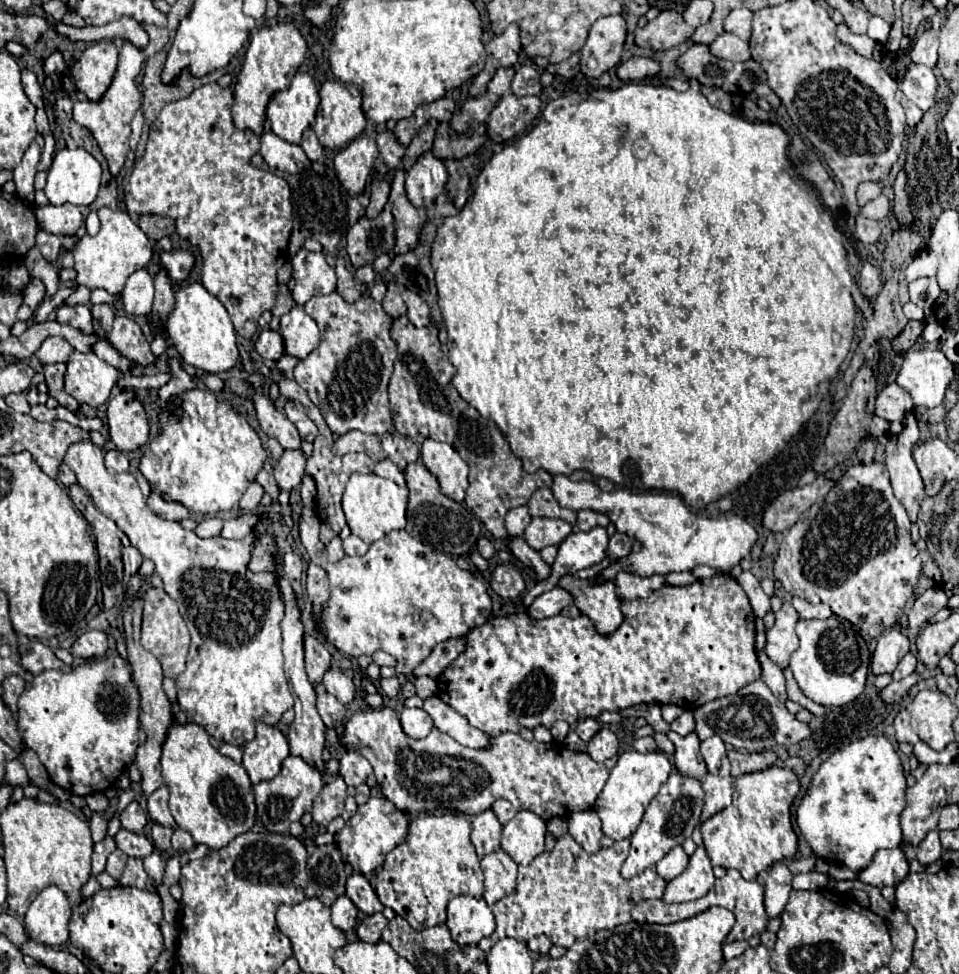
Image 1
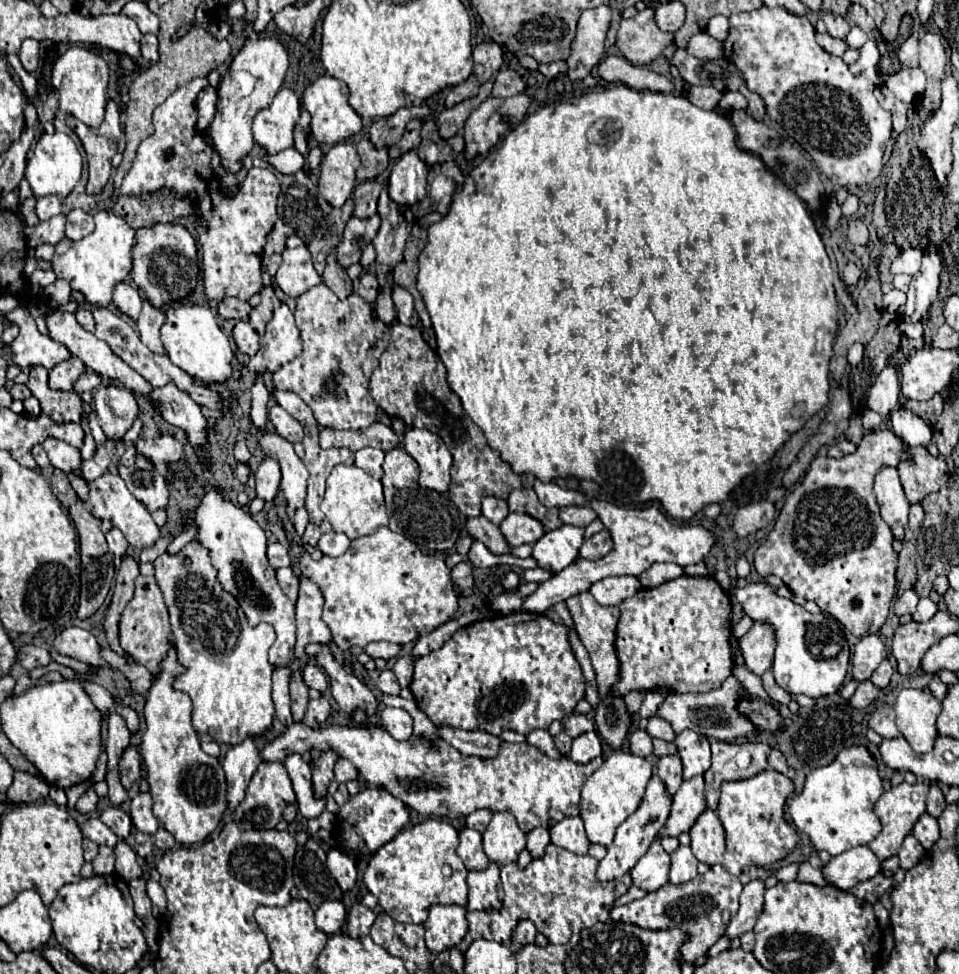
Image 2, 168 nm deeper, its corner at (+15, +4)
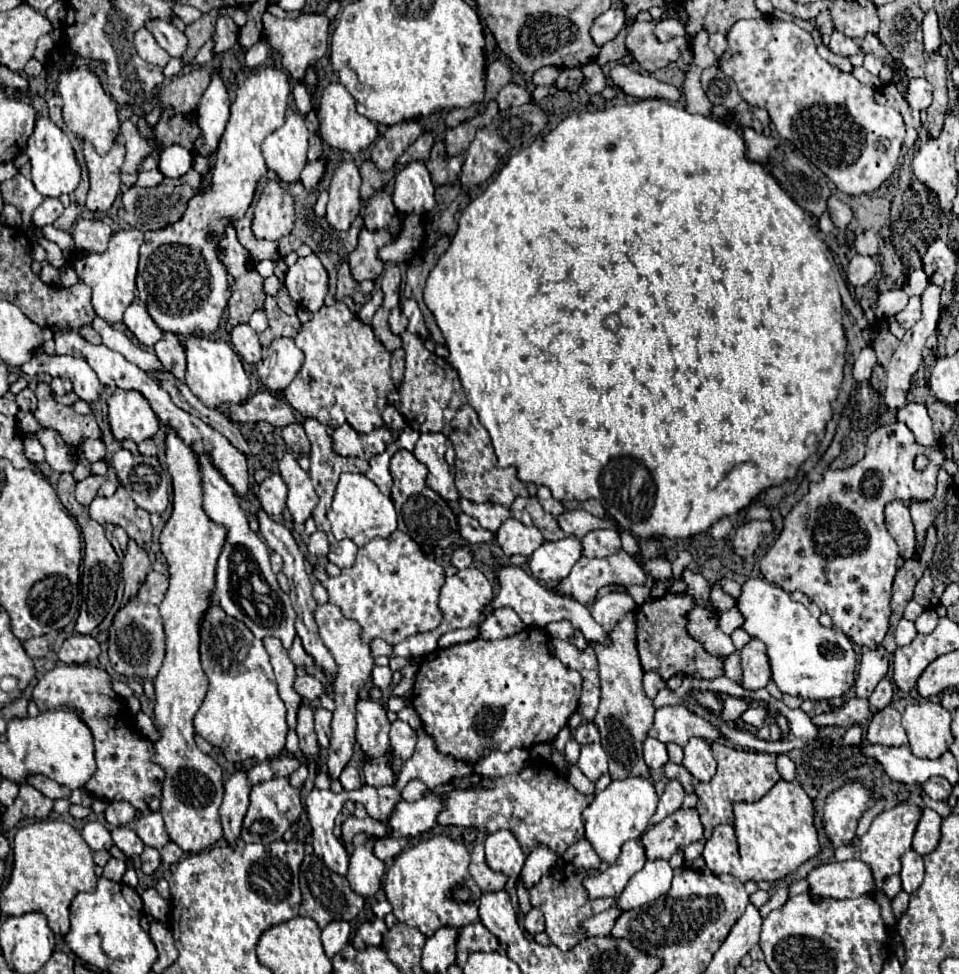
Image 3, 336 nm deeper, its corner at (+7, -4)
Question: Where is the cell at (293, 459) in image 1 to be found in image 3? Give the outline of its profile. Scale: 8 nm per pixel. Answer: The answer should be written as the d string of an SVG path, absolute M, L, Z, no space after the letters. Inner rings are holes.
M273 474L265 482L261 482L257 498L261 502L261 508L269 516L279 516L285 510L285 502L287 502L287 486L283 478L279 474Z

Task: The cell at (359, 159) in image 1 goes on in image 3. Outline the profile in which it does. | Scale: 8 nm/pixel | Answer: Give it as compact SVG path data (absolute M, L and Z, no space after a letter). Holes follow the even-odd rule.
M345 160L333 174L329 184L329 202L325 220L335 230L349 230L351 222L361 210L359 198L361 176L353 160Z

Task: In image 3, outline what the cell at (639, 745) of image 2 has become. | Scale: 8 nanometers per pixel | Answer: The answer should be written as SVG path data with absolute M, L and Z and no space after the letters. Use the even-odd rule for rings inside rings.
M647 738L643 744L643 754L645 754L645 762L649 768L661 768L665 766L667 758L667 746L663 742L659 742L657 738Z

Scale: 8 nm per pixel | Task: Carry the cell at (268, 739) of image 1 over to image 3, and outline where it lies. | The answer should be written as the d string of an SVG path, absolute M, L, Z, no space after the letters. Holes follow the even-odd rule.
M239 770L225 782L225 798L221 804L221 824L229 846L235 846L239 838L247 806L249 806L249 786L245 772Z

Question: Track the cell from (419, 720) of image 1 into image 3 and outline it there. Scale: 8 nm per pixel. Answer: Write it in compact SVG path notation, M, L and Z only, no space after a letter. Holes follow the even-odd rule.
M395 720L391 724L391 746L395 750L395 754L405 762L413 756L415 752L415 744L417 744L417 734L415 730L407 724L407 722L401 722L401 720Z

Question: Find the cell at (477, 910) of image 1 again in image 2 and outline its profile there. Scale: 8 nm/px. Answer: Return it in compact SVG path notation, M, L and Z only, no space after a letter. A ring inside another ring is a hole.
M433 904L425 926L425 942L431 952L443 952L457 946L469 930L467 908L457 904Z

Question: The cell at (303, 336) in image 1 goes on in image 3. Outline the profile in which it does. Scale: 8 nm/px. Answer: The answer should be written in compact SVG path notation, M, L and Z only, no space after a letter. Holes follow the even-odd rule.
M277 338L257 364L263 386L271 392L285 390L303 366L303 352L295 346L293 338Z

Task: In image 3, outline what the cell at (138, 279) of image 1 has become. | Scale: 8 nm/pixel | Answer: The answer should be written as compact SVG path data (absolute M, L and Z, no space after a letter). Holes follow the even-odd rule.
M133 302L123 316L123 324L127 326L127 330L131 330L131 334L147 348L153 348L159 340L161 340L161 330L157 328L157 324L153 322L153 318L149 316L147 308L139 302Z

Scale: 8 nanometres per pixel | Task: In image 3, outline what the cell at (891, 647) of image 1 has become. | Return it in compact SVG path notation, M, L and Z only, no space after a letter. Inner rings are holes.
M883 646L867 650L861 656L861 664L859 664L859 676L855 684L857 698L869 698L869 694L875 690L879 680L885 678L887 668L889 668L889 660Z

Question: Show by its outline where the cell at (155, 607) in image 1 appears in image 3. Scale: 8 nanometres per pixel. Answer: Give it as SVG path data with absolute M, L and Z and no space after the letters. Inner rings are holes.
M149 572L141 584L137 596L119 608L109 626L109 662L113 670L125 678L147 678L153 680L163 664L165 656L165 632L159 614L159 604L167 592L169 580L161 572Z

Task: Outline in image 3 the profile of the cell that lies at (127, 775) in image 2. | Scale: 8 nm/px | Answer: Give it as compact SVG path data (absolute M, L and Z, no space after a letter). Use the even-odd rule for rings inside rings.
M55 666L49 670L33 688L33 702L41 712L57 710L57 708L75 708L81 710L81 720L89 726L95 740L95 760L97 772L83 786L91 796L107 800L107 802L129 802L137 812L145 814L147 804L153 798L161 796L161 786L165 772L161 766L151 762L155 754L153 742L143 736L133 724L129 716L125 700L115 694L111 688L111 676L97 666ZM111 724L117 724L111 728Z

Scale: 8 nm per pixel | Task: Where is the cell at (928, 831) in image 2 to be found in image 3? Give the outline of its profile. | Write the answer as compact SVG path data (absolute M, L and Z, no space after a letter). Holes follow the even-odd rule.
M912 793L909 797L909 801L913 804L917 804L921 808L921 820L917 824L917 830L915 830L915 836L913 836L913 850L921 856L933 852L939 844L939 838L941 838L941 816L931 810L929 806L925 806L925 802L921 800L919 795Z

